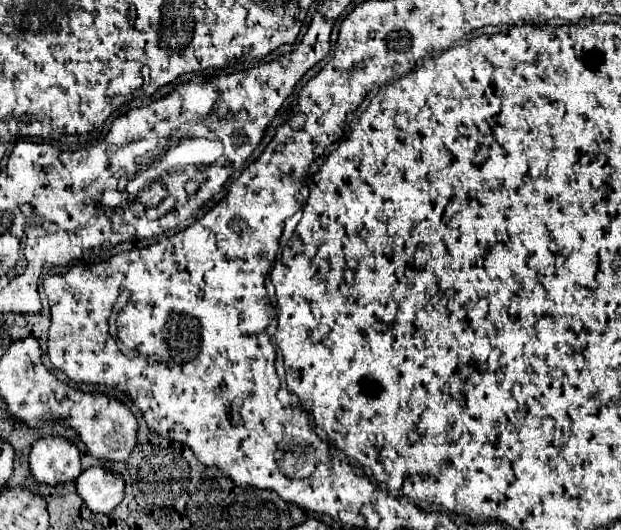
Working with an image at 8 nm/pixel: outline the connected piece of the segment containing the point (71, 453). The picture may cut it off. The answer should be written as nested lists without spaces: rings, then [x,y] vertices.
[[[60,436],[40,438],[30,452],[30,470],[38,482],[50,486],[76,480],[82,472],[80,450]]]

